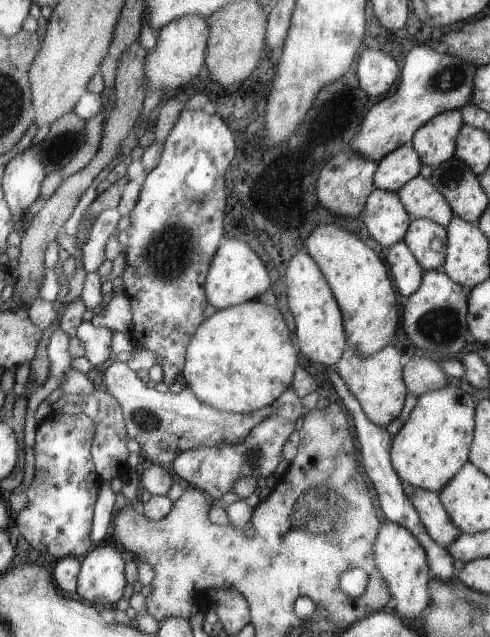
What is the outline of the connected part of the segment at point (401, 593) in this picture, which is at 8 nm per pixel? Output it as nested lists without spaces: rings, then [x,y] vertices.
[[[386,520],[386,523],[379,525],[376,541],[373,543],[373,559],[394,596],[393,610],[396,614],[411,621],[429,605],[426,583],[432,576],[432,572],[423,547],[405,527]]]

